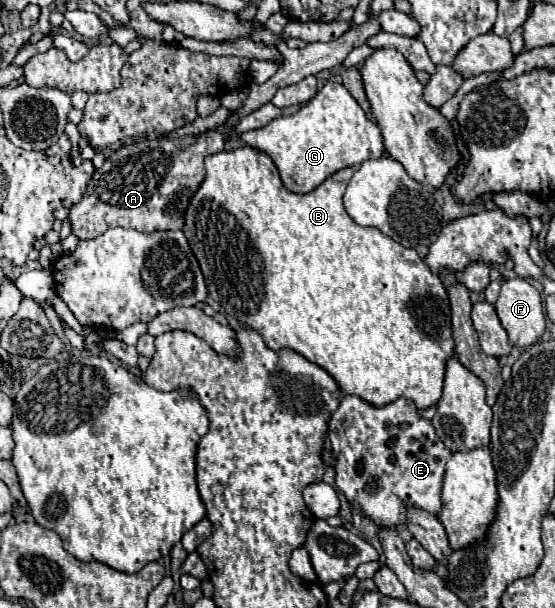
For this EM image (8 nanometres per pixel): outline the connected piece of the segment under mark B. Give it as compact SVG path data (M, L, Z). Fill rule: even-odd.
M238 146L232 150L210 154L204 160L204 166L206 166L206 178L202 180L196 194L190 198L190 204L184 214L182 232L200 264L210 298L214 298L228 316L236 316L240 324L246 324L258 330L268 348L272 350L280 350L284 346L292 348L304 358L308 358L310 362L316 362L318 366L328 370L328 374L336 378L344 394L360 394L360 398L368 398L368 402L376 402L376 406L384 406L384 402L394 402L396 398L402 398L402 396L408 400L414 400L416 406L420 406L420 410L436 404L442 396L446 358L454 354L450 302L448 302L446 288L442 280L436 274L432 274L428 266L424 266L424 260L412 248L404 248L402 244L394 242L390 236L382 234L378 228L360 226L348 216L348 212L342 206L342 194L346 192L346 184L350 182L354 168L338 170L336 174L326 178L316 190L308 194L294 194L286 190L286 186L282 184L278 168L274 166L272 158L252 146Z

